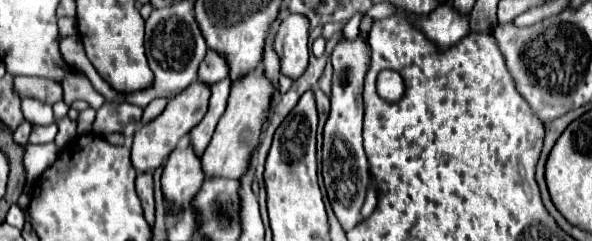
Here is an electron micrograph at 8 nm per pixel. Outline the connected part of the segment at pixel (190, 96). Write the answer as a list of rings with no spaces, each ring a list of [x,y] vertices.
[[[194,81],[192,85],[182,89],[178,95],[174,95],[168,101],[166,109],[156,119],[142,125],[142,129],[138,129],[134,133],[134,143],[132,143],[132,165],[134,165],[134,169],[138,173],[144,173],[144,171],[154,171],[156,167],[160,167],[162,157],[172,153],[176,143],[192,127],[196,127],[202,121],[206,109],[208,109],[208,87],[204,83],[200,83],[200,81]]]

